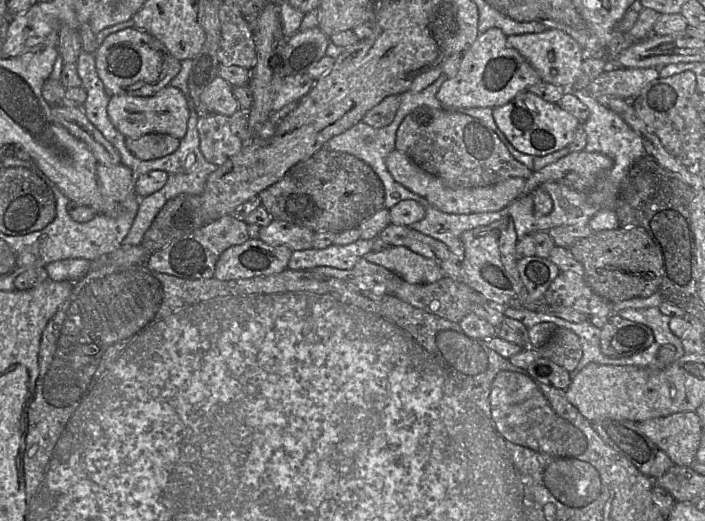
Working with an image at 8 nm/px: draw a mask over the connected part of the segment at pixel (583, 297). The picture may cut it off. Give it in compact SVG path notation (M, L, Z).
M572 271L560 272L547 289L544 302L572 308L588 317L613 313L613 303L594 292L583 276Z

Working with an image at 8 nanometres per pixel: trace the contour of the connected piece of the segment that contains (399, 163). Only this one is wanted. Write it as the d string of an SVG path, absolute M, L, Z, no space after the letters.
M394 149L386 157L386 167L393 179L408 190L425 198L436 209L451 214L495 212L507 207L521 196L525 179L510 177L496 184L475 188L450 188L438 177L424 171L407 155Z

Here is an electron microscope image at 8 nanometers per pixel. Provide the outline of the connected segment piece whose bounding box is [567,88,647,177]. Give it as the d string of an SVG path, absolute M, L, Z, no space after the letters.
M568 88L589 110L589 117L581 124L587 136L584 151L598 152L612 158L618 170L624 170L626 176L631 165L639 158L647 155L640 136L615 112L598 103L587 89L574 90Z

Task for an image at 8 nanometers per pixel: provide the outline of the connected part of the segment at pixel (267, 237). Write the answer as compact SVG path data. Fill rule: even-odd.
M272 220L269 225L261 227L259 239L270 245L284 245L289 247L292 251L298 251L312 248L314 234L315 232L307 227L282 220Z

